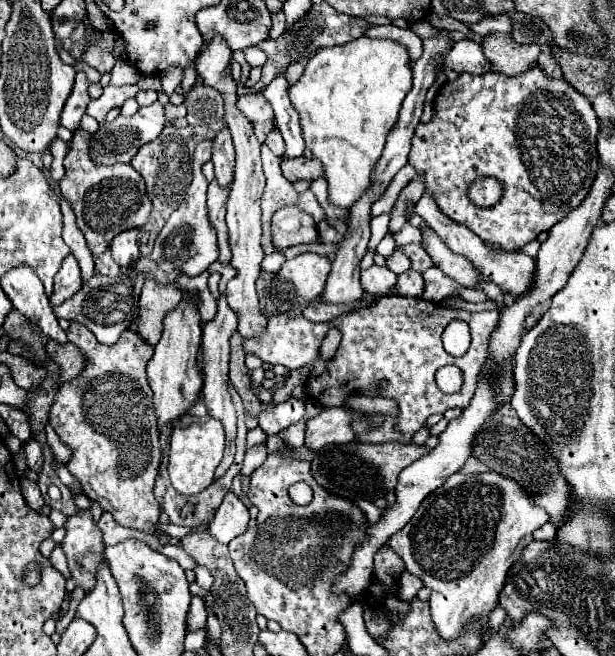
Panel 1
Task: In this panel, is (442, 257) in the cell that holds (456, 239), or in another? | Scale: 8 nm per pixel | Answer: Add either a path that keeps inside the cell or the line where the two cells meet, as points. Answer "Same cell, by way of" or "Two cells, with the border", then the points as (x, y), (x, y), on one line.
Two cells, with the border (426, 226), (433, 229), (452, 252), (464, 255), (464, 258), (470, 259), (473, 267), (481, 273), (482, 278)

